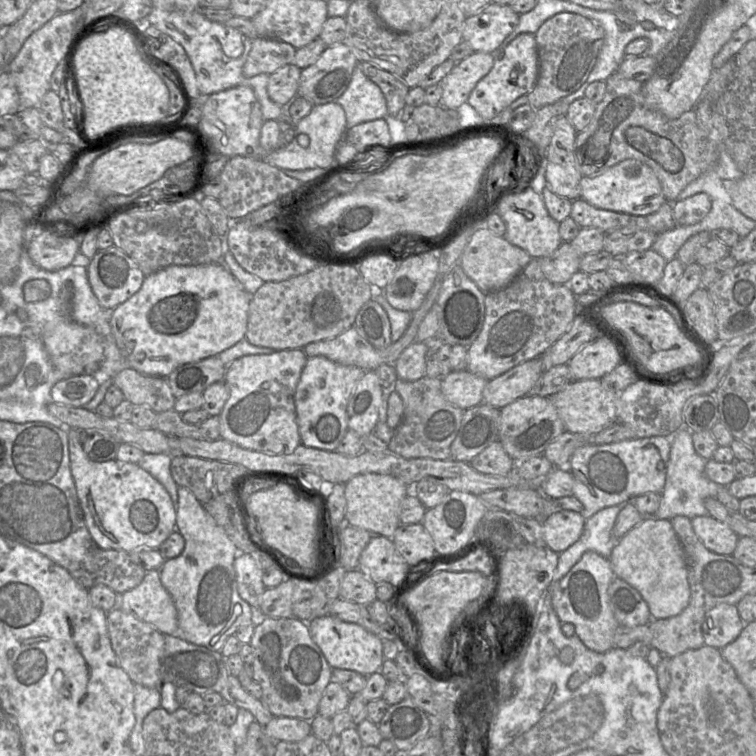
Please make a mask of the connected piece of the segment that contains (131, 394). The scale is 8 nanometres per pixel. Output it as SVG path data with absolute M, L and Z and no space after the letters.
M125 368L113 377L113 383L133 405L150 407L155 413L174 408L176 398L166 378L148 376Z

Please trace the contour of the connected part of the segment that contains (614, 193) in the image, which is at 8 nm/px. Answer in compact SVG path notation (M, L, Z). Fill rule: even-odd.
M636 159L621 161L596 176L582 177L580 194L581 199L596 208L635 216L652 214L667 202L653 170Z

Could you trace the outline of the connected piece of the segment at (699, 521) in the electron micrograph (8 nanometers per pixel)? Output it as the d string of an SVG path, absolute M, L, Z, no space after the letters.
M710 515L696 516L691 519L694 532L704 546L721 555L732 555L739 536L725 523Z

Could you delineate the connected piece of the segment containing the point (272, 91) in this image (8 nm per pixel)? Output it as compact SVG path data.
M293 63L287 64L269 75L269 98L280 106L288 105L298 93L301 71Z

